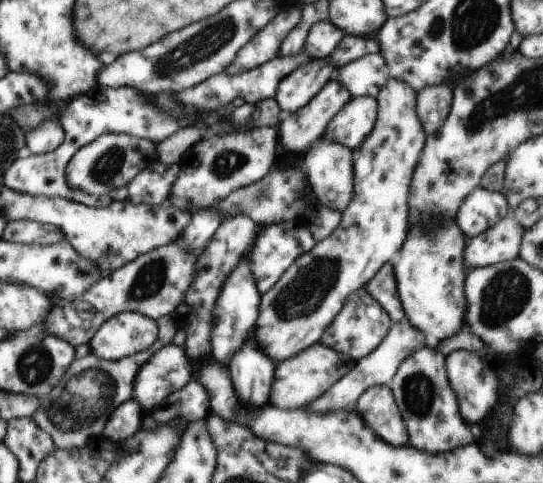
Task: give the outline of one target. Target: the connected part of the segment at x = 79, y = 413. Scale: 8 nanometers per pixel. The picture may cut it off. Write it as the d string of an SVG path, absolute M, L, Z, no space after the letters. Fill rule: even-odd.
M171 315L159 317L156 321L158 341L150 348L115 361L99 358L92 352L85 357L76 357L53 391L41 399L38 410L31 418L51 436L57 450L85 448L87 443L102 435L112 411L133 397L135 379L140 369L159 349L172 343L178 330Z

